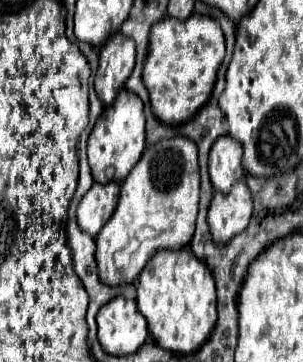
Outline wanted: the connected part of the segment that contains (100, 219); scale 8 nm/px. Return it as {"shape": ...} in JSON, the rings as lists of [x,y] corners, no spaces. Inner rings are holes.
{"shape":[[[94,183],[78,205],[78,227],[96,237],[118,205],[118,183]]]}

